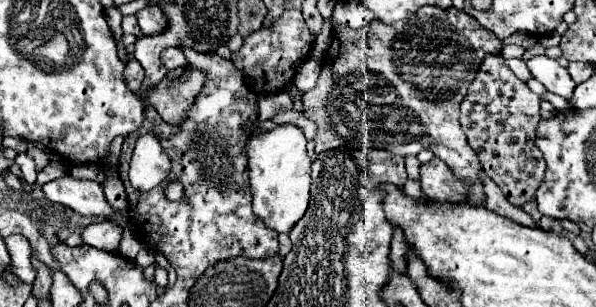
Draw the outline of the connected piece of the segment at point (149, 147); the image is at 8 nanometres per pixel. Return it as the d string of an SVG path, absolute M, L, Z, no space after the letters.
M154 134L140 136L130 162L130 184L140 192L148 192L166 180L168 170L170 158L166 158L158 138Z

